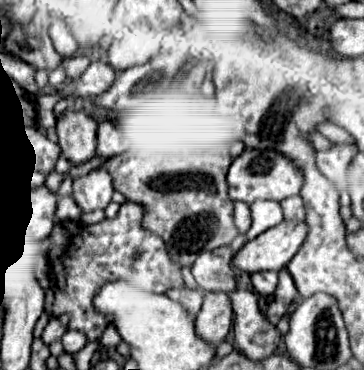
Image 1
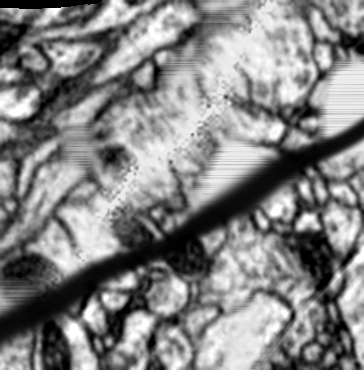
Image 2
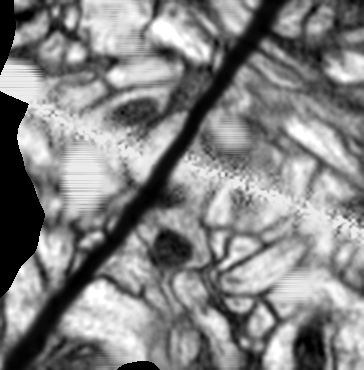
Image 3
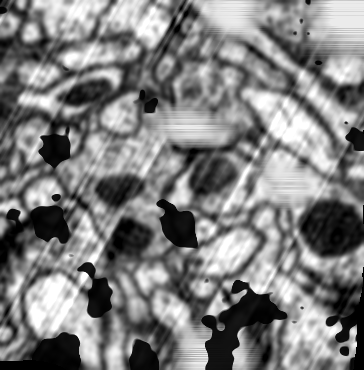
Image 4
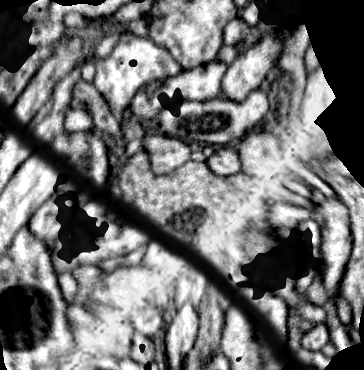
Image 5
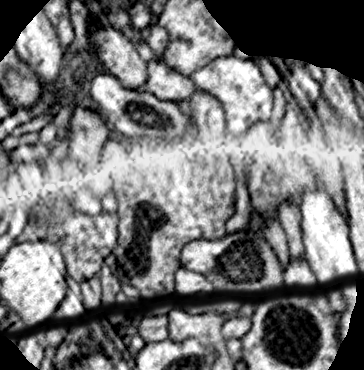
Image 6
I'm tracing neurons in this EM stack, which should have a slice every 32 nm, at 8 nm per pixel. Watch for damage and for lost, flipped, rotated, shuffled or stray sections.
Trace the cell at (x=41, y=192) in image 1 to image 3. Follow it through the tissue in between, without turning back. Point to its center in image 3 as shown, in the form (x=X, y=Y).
(x=55, y=248)

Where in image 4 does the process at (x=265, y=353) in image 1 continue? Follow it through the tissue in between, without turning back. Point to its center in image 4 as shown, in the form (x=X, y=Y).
(x=173, y=312)

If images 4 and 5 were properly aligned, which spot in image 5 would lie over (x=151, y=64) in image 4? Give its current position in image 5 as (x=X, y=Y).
(x=123, y=118)

